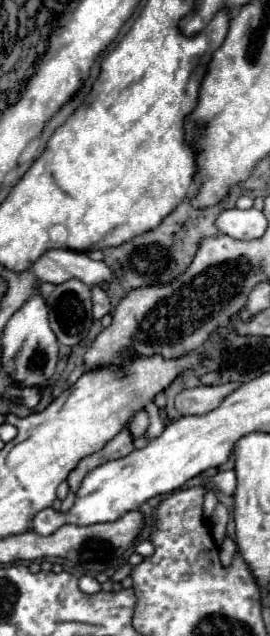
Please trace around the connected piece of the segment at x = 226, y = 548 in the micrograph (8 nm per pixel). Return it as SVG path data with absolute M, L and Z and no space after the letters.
M225 536L225 540L221 542L219 550L221 550L221 560L223 560L223 564L231 564L231 556L233 556L235 550L237 550L235 542L233 542L229 536Z

